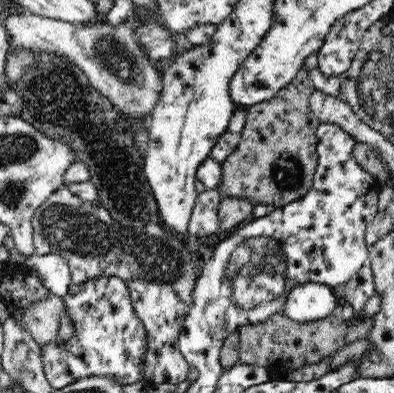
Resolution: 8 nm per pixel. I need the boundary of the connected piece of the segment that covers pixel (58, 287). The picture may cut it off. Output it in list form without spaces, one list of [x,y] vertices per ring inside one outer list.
[[[34,253],[25,259],[24,264],[28,270],[32,270],[44,278],[44,282],[52,294],[64,297],[68,295],[70,287],[74,284],[66,256],[55,253],[48,255]]]

